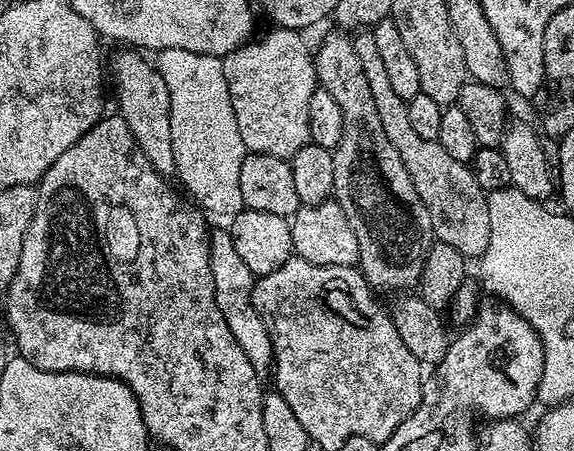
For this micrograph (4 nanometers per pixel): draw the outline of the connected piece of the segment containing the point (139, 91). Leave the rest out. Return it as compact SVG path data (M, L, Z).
M120 49L112 59L110 79L116 82L116 103L118 113L130 125L130 133L134 133L134 141L138 141L138 149L161 173L172 173L176 170L174 161L174 137L170 137L170 89L166 89L166 81L162 81L162 73L156 68L151 58L145 57L136 49Z

